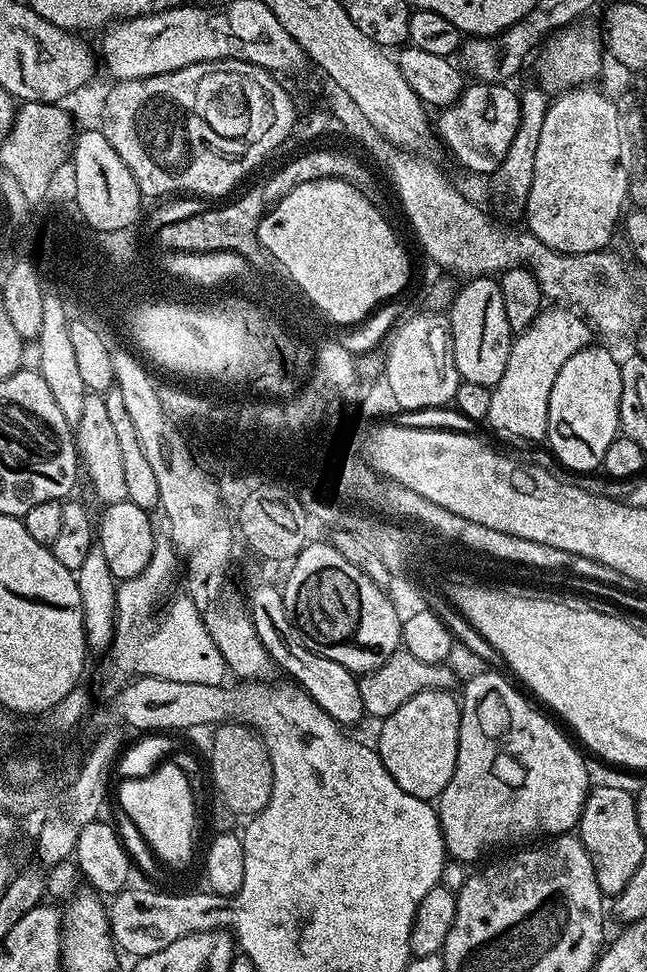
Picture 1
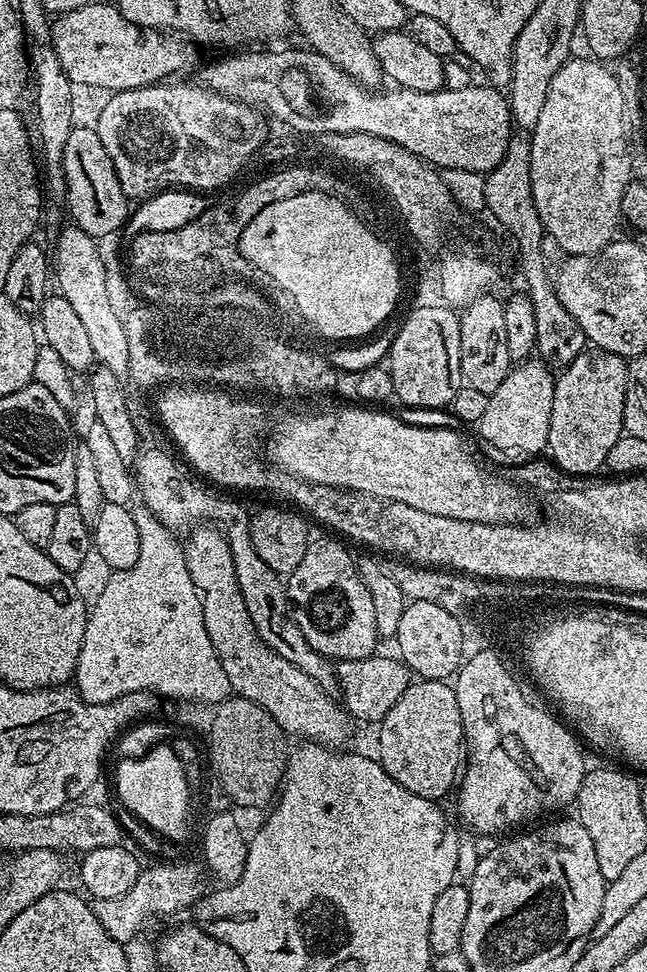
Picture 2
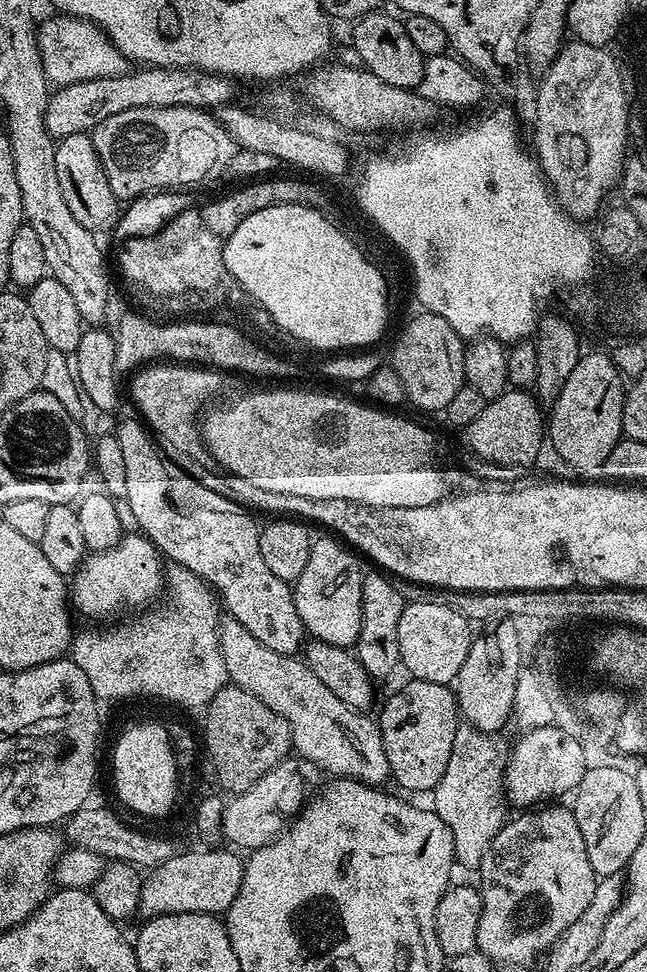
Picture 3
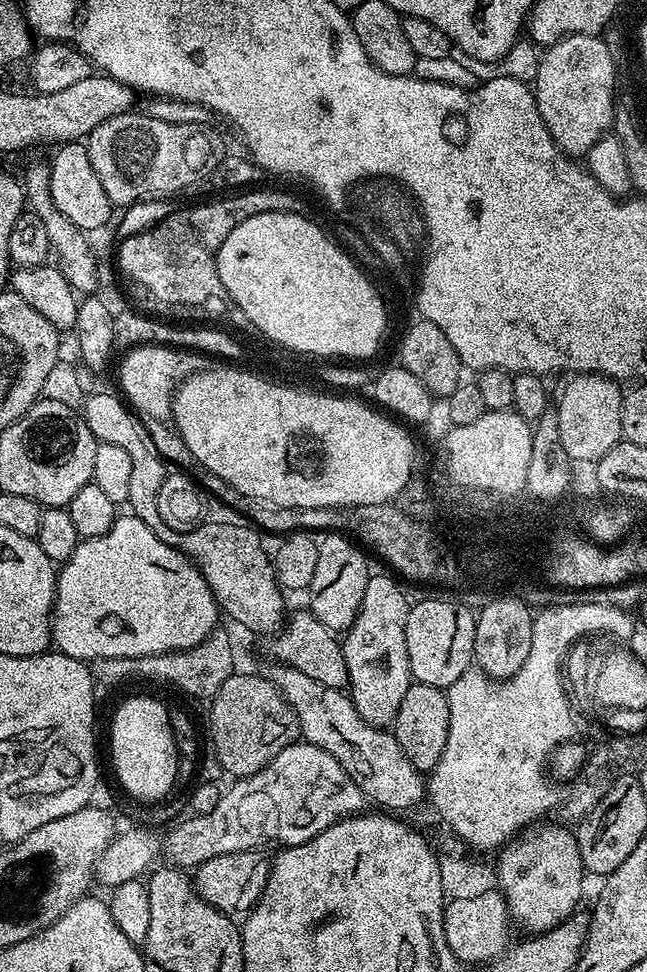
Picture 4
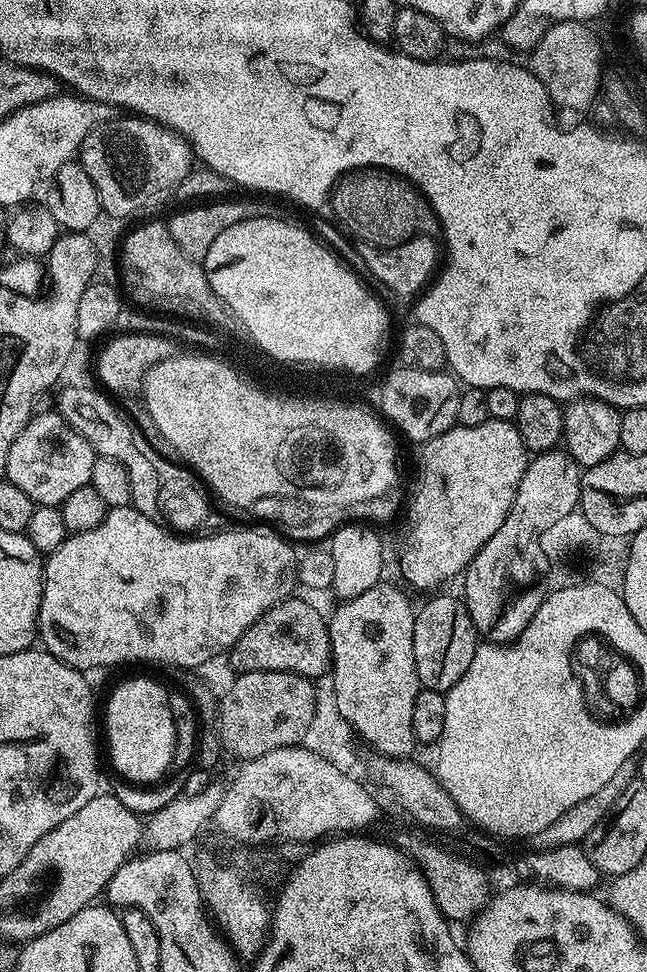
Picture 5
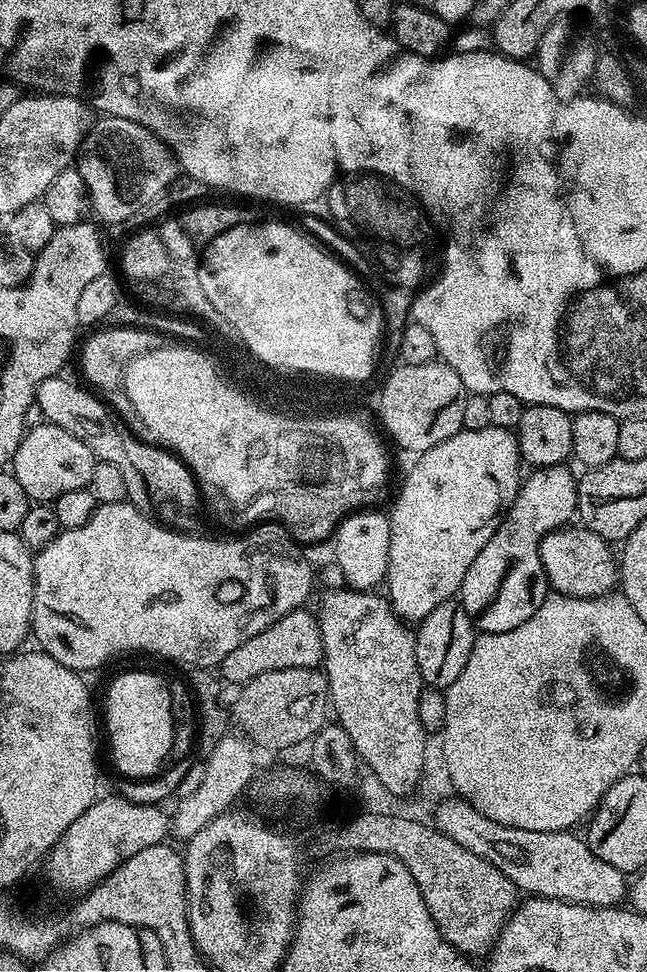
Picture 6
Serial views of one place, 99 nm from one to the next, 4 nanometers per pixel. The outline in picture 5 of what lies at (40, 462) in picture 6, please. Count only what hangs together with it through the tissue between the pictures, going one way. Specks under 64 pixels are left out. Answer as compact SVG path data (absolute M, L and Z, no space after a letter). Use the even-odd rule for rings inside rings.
M59 411L33 415L28 425L14 438L8 451L3 471L6 478L22 494L31 498L33 504L61 505L78 486L92 483L90 470L94 470L96 451L86 442L86 438L77 428L71 428Z

